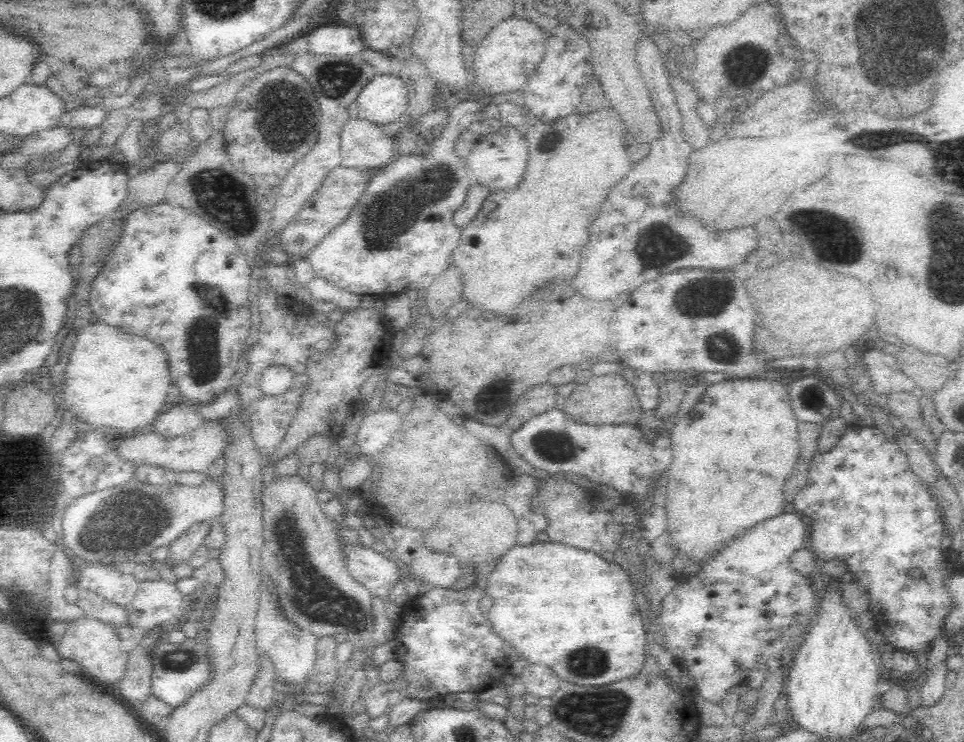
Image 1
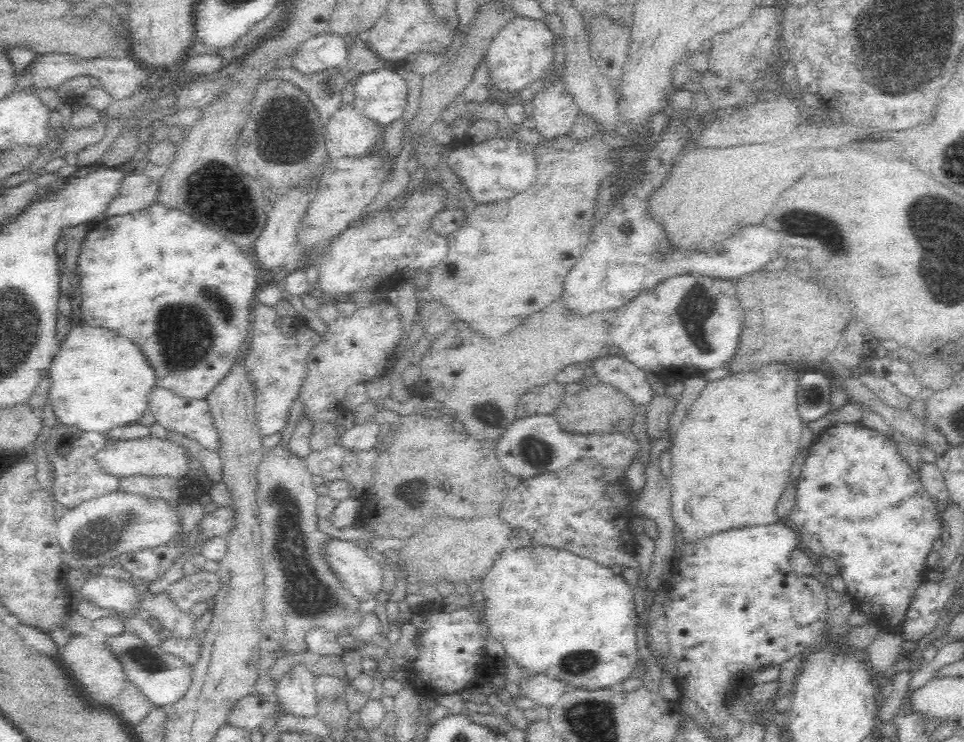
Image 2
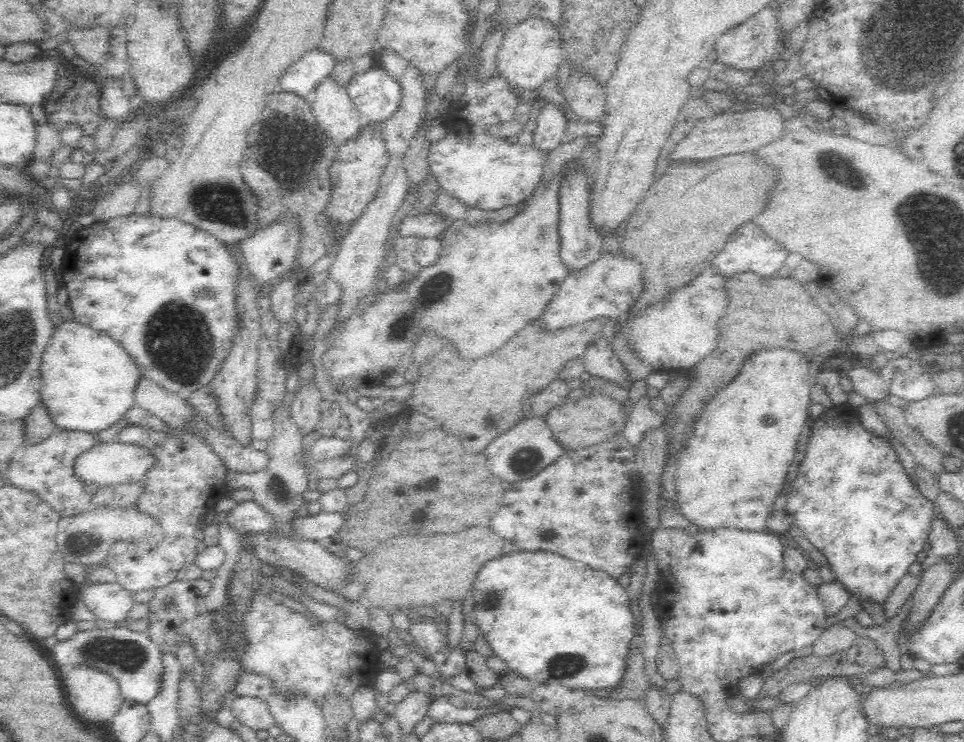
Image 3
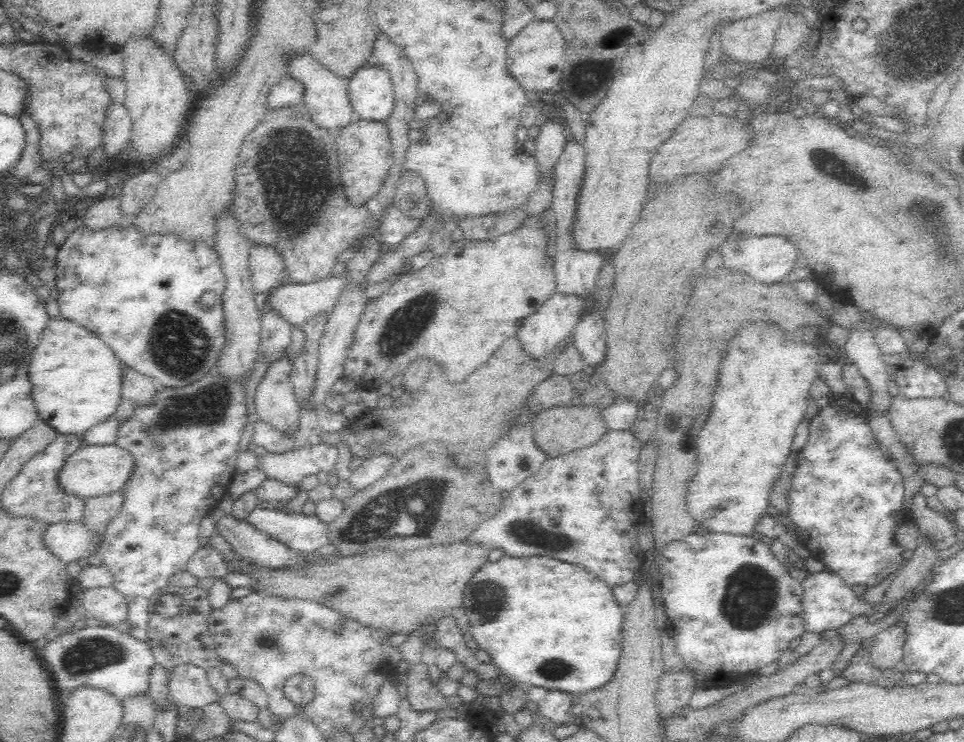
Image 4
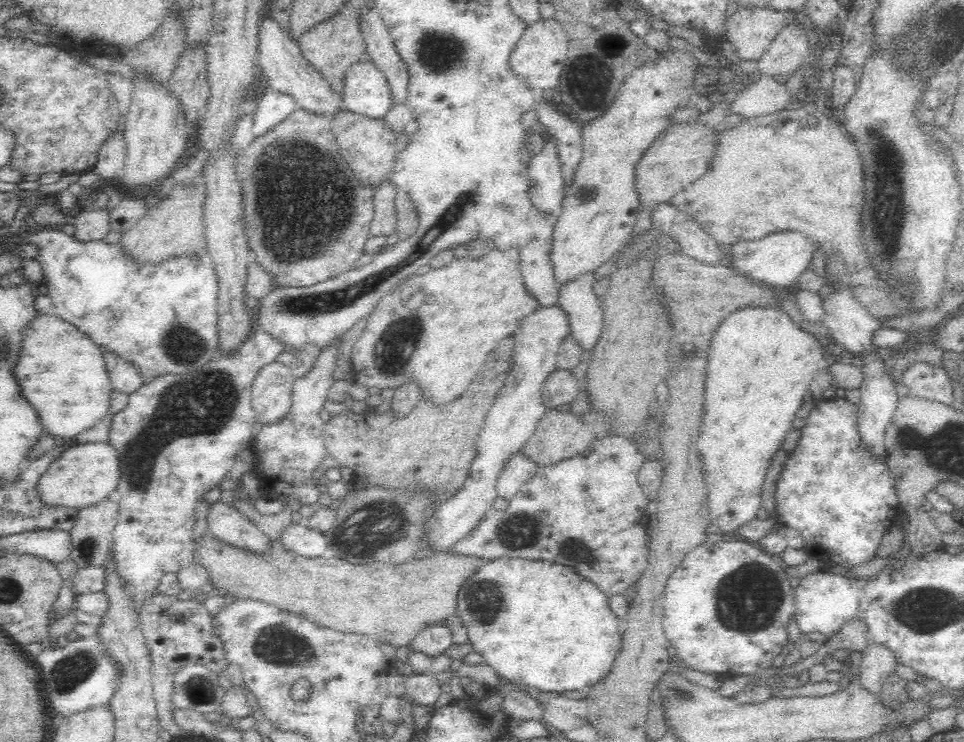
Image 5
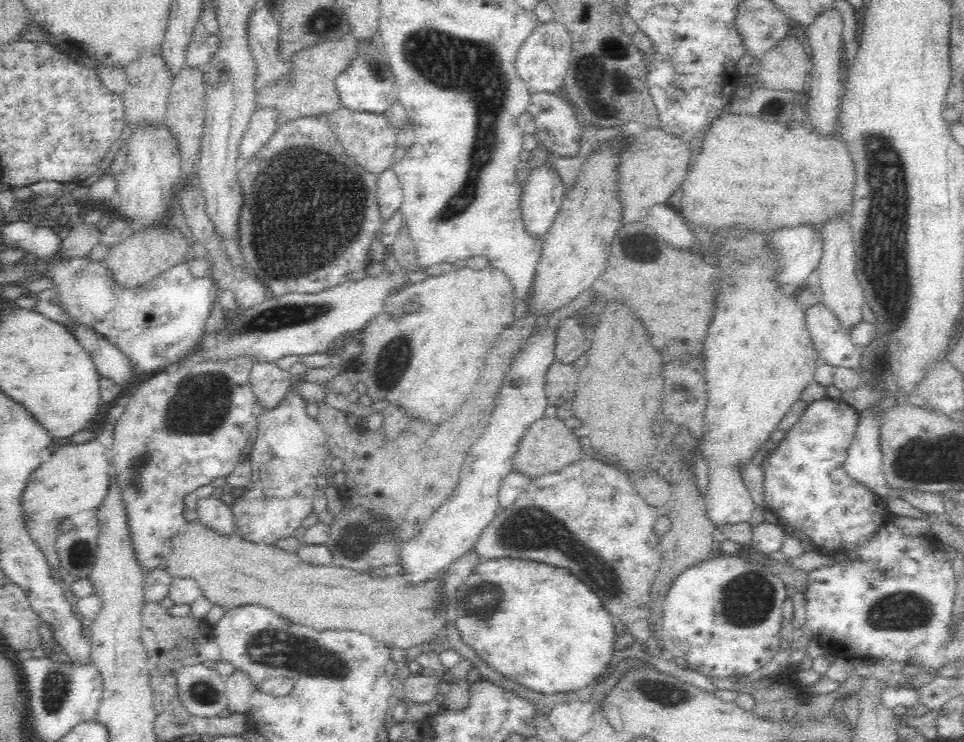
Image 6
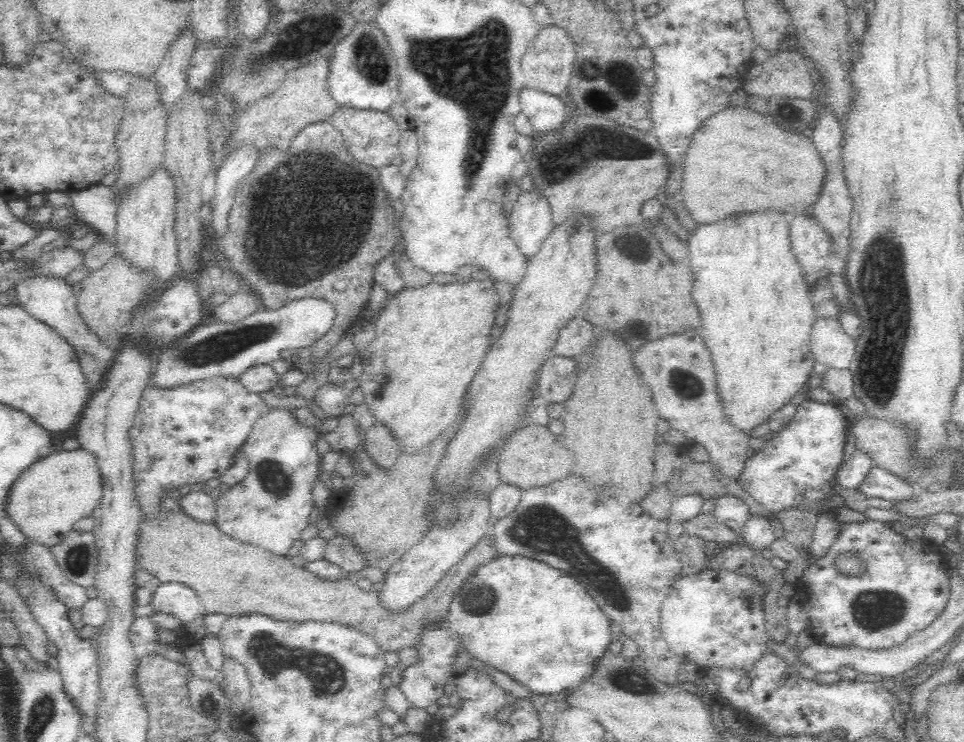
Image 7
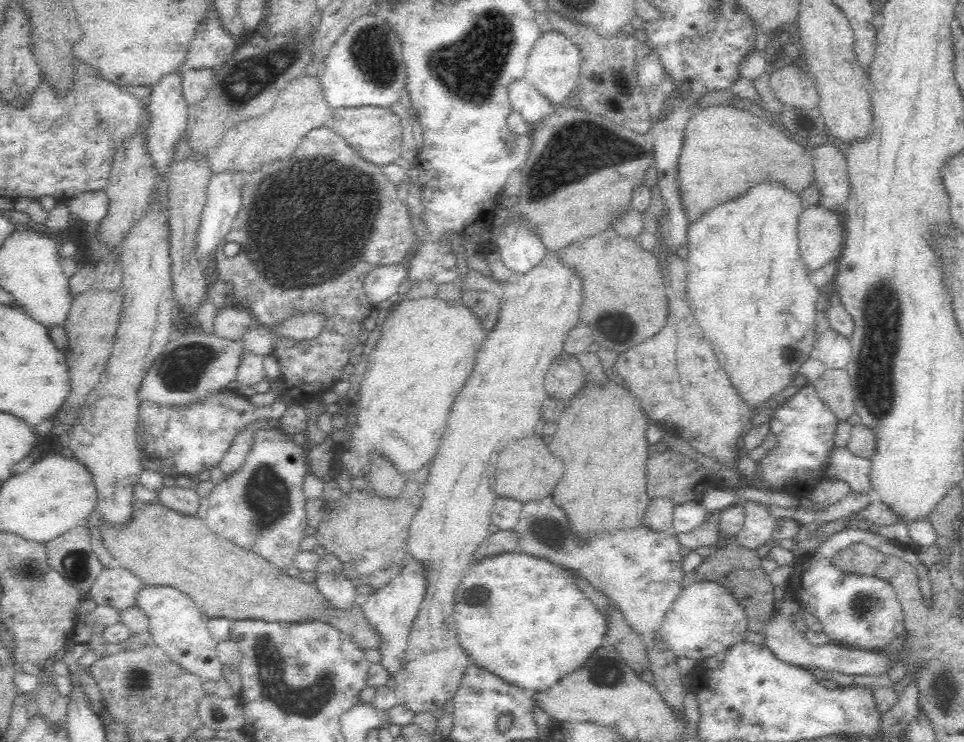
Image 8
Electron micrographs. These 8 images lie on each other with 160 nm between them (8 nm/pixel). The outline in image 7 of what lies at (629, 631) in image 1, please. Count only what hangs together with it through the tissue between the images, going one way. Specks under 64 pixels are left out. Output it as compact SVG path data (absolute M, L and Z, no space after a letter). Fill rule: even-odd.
M518 555L495 556L490 562L478 566L476 572L457 590L448 615L462 649L472 654L473 659L506 673L534 694L570 693L579 689L580 684L591 679L596 664L602 662L600 658L606 654L606 648L613 640L610 620L602 614L596 600L584 590L582 584L548 564ZM478 588L484 590L480 592L480 598L478 594L474 596Z

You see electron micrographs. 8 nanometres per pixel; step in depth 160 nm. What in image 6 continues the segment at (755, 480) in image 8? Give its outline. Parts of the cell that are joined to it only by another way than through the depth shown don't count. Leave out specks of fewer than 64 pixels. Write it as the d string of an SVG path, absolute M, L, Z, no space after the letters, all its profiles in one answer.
M826 397L809 404L801 417L781 441L775 451L762 464L765 472L766 509L777 516L777 522L786 530L806 538L812 550L822 555L858 552L858 548L872 543L878 531L891 522L894 515L886 497L880 496L876 489L864 484L857 477L850 476L845 469L845 460L852 445L858 422L857 410L838 398Z

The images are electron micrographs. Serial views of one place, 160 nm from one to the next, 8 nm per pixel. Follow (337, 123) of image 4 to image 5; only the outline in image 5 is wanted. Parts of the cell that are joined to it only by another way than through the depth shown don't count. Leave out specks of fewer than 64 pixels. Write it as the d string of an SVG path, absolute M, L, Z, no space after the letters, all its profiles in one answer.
M264 18L260 24L261 34L257 48L257 68L265 72L269 88L292 94L300 108L306 108L315 115L336 116L342 106L342 96L334 92L333 84L302 54L298 41L282 32L272 19Z

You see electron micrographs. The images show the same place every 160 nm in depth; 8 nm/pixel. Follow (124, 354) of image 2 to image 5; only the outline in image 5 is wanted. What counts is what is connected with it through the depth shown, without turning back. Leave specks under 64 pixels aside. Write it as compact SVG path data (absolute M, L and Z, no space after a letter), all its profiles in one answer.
M52 311L40 313L26 332L18 380L22 380L26 400L34 404L45 432L64 440L75 438L108 414L114 390L100 348L80 328L57 318Z

